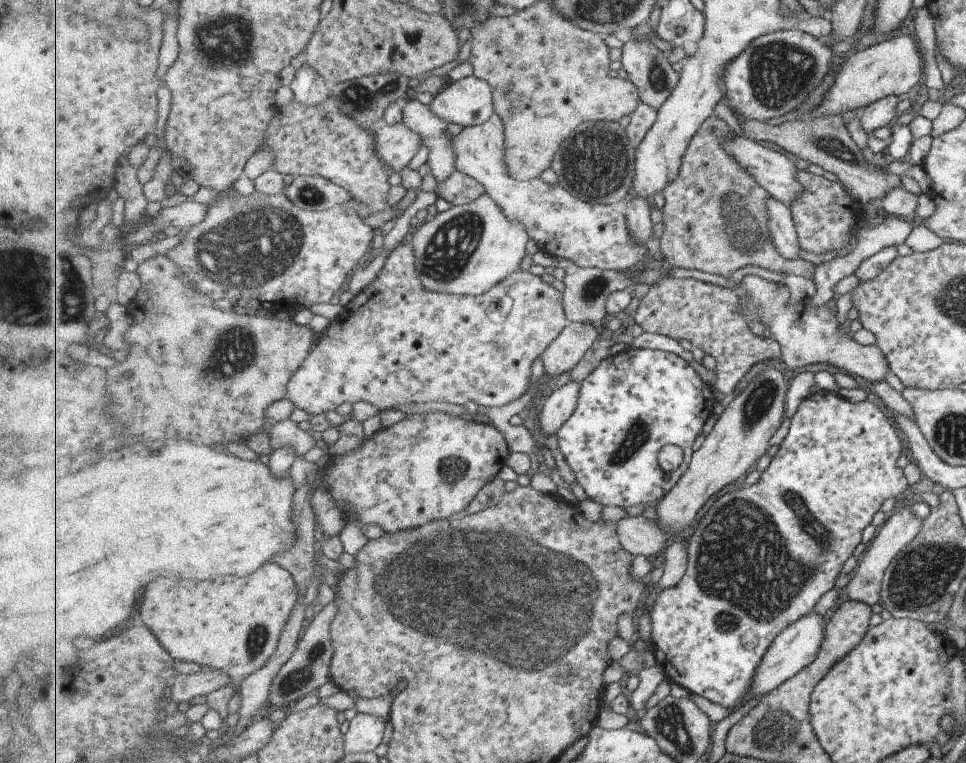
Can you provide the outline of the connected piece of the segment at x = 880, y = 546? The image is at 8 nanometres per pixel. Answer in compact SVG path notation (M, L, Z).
M900 500L893 512L888 514L884 524L877 529L876 536L866 546L866 550L862 554L862 560L857 562L857 567L854 568L855 574L852 576L852 579L844 588L830 590L830 594L826 594L826 598L822 598L822 606L818 606L818 610L813 610L813 613L819 616L825 615L827 610L833 605L835 598L841 592L847 593L852 600L865 602L870 606L880 603L884 573L897 554L917 536L921 520L920 518L916 518L909 510L909 507Z

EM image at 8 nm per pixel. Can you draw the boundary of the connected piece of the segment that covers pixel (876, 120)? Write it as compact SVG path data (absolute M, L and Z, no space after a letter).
M890 95L862 108L858 115L862 130L869 133L874 132L876 128L882 128L882 126L891 126L897 117L895 108L898 102L897 95Z

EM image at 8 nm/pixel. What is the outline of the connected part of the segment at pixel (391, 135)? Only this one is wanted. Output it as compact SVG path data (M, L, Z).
M405 122L398 126L383 124L381 127L376 126L375 136L377 137L377 152L385 160L385 165L401 173L410 166L412 160L418 156L420 146L424 145L421 134L413 131Z

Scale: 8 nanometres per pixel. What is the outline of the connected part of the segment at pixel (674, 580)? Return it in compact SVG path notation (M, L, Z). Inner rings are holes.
M680 540L671 541L666 549L663 574L657 583L662 592L664 589L676 586L689 569L689 545Z

